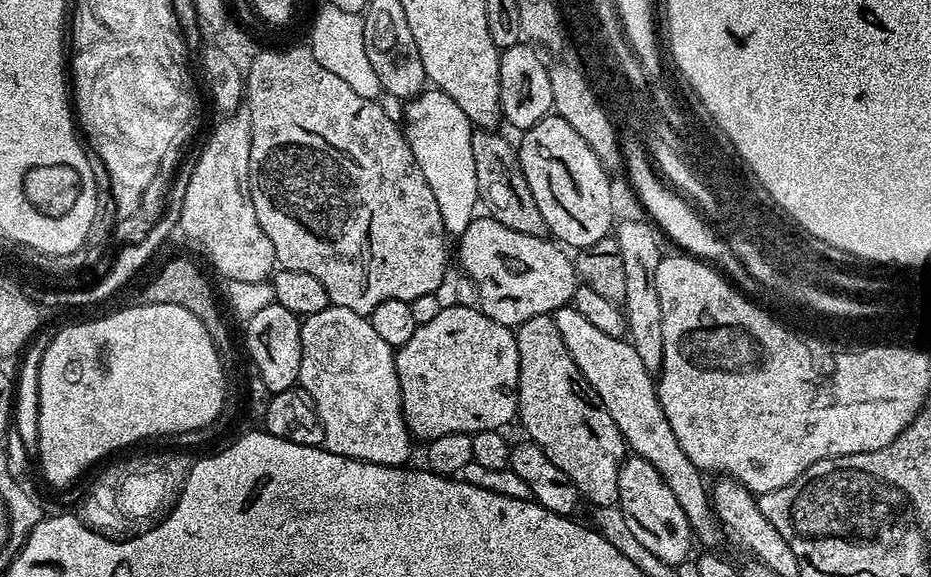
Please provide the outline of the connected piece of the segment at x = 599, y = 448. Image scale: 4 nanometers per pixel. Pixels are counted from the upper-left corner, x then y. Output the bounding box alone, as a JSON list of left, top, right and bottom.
[515,315,626,506]

